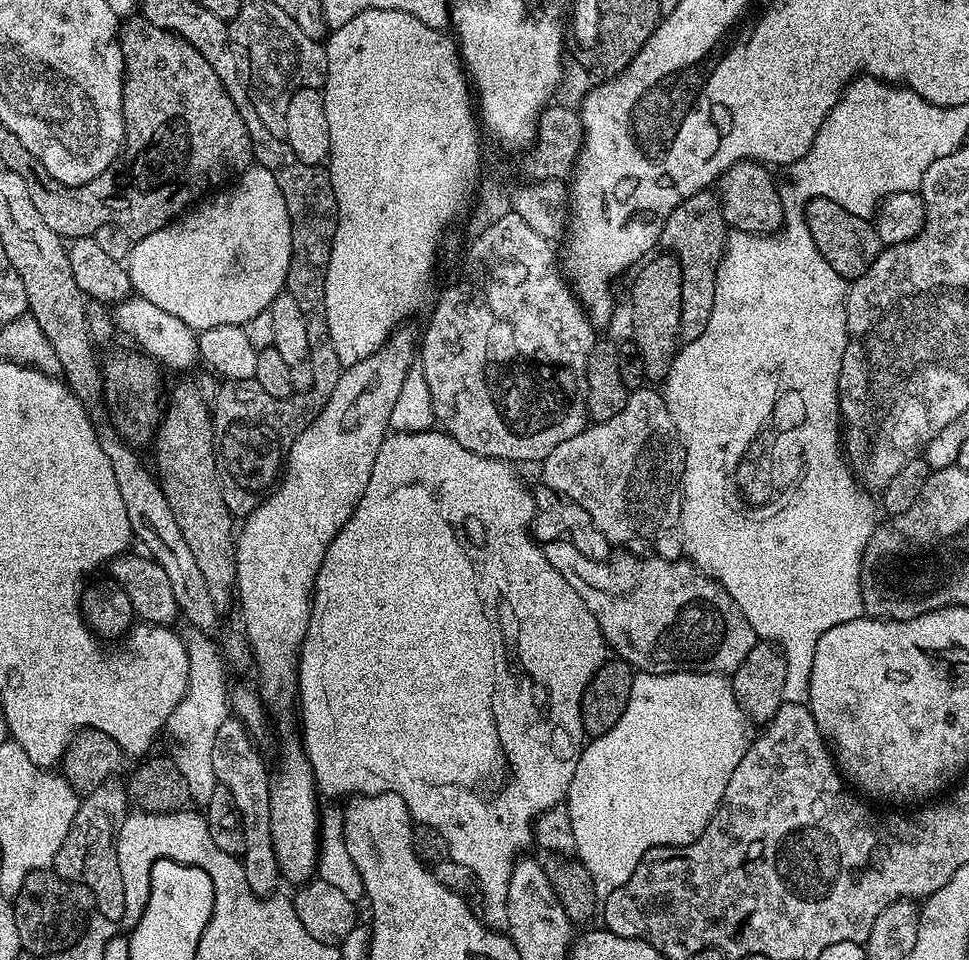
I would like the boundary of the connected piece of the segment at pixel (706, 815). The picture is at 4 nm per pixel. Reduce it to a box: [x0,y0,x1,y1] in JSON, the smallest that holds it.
[566,671,750,900]

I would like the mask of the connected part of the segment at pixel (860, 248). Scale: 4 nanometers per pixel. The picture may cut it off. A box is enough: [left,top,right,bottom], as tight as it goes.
[806,198,882,281]

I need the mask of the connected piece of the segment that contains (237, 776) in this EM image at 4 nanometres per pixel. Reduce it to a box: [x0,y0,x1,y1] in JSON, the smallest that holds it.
[210,718,282,898]

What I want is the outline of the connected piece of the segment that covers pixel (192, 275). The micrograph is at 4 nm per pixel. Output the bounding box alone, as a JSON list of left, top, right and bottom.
[126,166,291,330]

